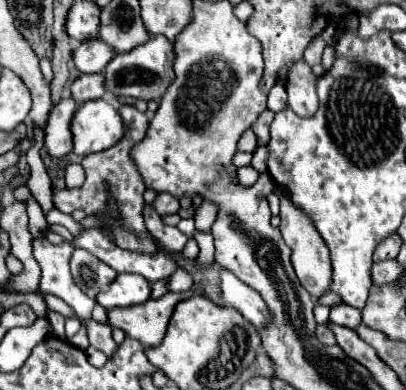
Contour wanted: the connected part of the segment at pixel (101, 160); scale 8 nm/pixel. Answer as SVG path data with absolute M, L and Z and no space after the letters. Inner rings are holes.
M123 105L119 107L119 115L123 117L123 125L125 125L125 135L123 139L113 145L107 151L95 153L95 155L87 155L83 157L81 165L85 169L85 183L79 189L55 189L53 191L53 203L59 211L63 213L73 213L75 209L83 209L89 215L101 215L101 227L111 231L115 245L119 245L121 249L129 249L129 251L139 251L139 253L155 253L155 241L151 239L151 235L145 229L143 223L143 179L139 175L139 171L135 169L131 157L129 157L129 149L139 143L145 137L145 131L149 127L149 117L145 113L139 113L135 107ZM109 201L115 201L117 209L119 209L119 217L107 217L107 207Z

